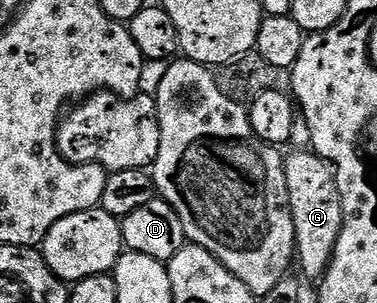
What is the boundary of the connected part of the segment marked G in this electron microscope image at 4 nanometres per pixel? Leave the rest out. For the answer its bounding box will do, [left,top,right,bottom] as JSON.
[284,149,344,280]

